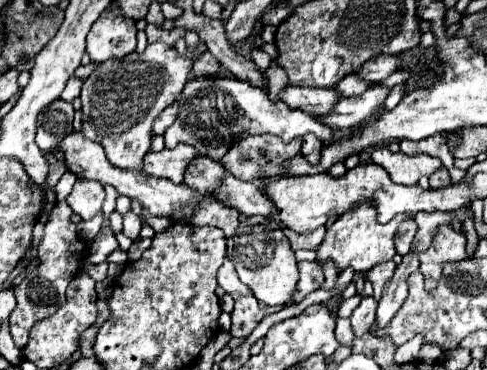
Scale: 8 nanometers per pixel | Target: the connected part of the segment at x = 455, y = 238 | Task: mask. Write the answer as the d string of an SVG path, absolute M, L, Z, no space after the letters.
M442 226L432 240L432 246L420 254L420 272L424 274L426 290L432 292L442 276L444 264L466 258L466 236L452 226Z

